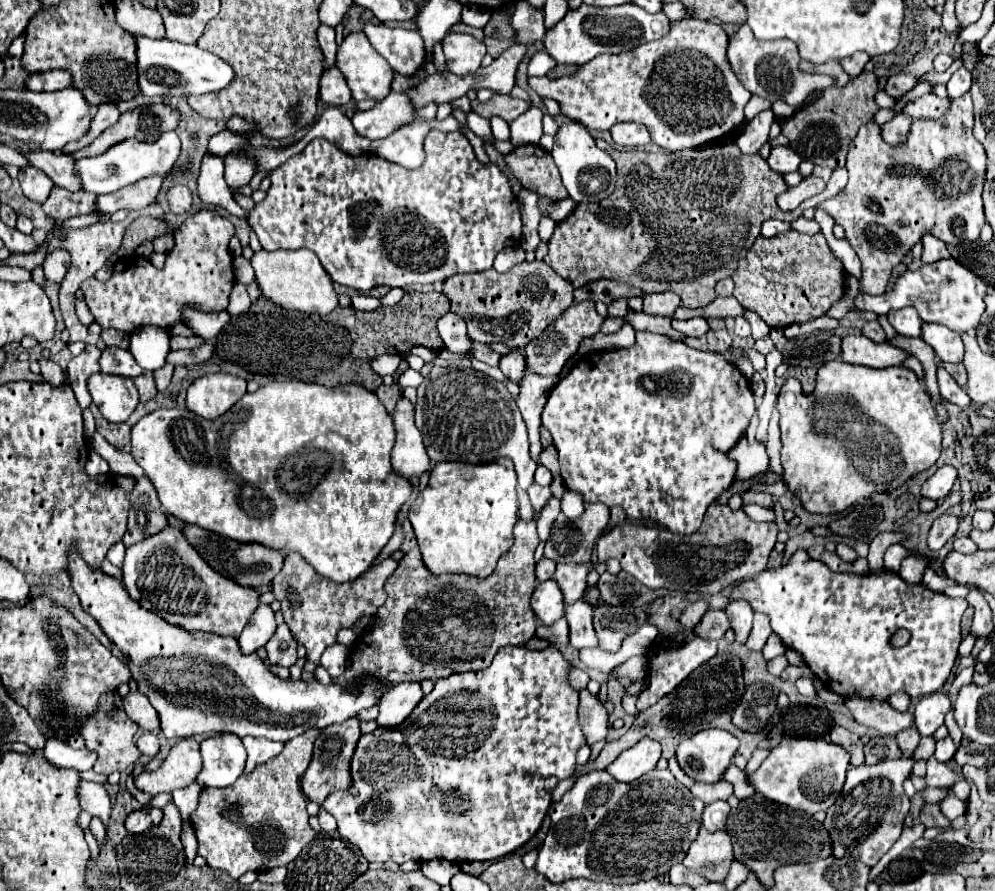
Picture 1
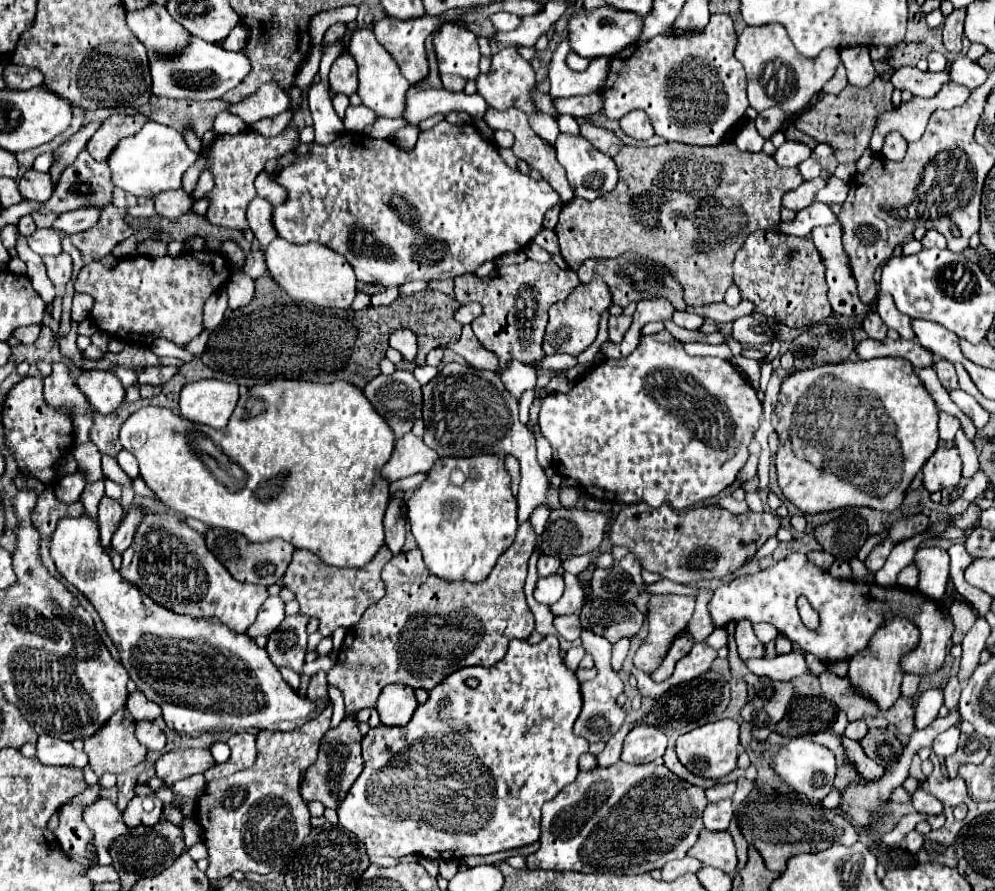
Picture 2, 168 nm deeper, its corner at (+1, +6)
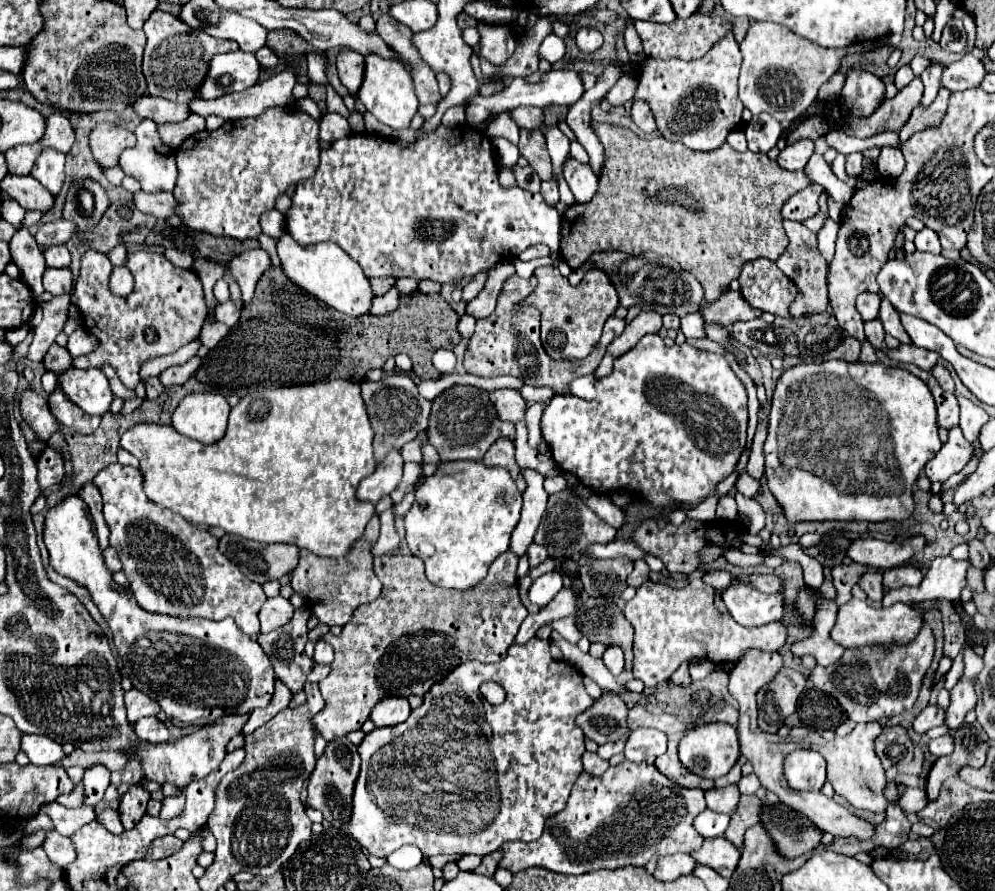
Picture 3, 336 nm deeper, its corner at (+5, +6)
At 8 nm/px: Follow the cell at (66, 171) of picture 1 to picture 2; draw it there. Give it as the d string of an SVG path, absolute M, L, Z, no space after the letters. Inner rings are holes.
M83 150L77 160L63 170L63 192L53 192L49 206L53 212L39 212L39 214L63 214L79 208L87 208L87 204L95 204L95 208L107 208L113 200L113 188L111 184L111 170L107 168L107 162L95 162L87 150Z

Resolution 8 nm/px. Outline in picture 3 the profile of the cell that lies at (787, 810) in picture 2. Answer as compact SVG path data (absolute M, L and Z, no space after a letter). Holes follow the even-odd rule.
M763 800L759 824L767 830L777 852L785 858L797 858L819 846L823 830L819 830L807 816L795 812L791 806Z

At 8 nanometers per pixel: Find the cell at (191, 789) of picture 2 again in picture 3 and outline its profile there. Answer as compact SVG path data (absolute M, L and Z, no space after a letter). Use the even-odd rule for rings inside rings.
M185 792L177 794L177 796L169 796L163 800L163 808L161 808L161 816L163 818L175 818L183 812L183 804L185 804Z

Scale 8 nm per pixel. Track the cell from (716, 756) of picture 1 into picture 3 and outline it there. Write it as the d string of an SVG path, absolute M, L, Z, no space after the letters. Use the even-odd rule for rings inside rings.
M707 722L703 726L691 728L685 732L685 736L679 740L679 760L681 764L701 776L701 778L719 778L725 776L739 758L739 742L737 742L737 728L725 722Z

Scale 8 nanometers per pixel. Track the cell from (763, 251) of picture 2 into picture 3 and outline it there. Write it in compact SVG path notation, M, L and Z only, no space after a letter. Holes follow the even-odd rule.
M767 258L745 262L741 268L739 284L743 298L751 306L773 316L793 318L789 308L797 298L799 288L793 284L793 280L787 280L787 276L781 274L775 262Z

